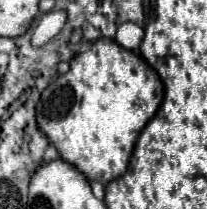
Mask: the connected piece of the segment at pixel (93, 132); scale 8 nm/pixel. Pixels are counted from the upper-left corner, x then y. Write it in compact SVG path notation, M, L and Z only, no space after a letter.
M103 37L95 41L91 49L77 53L71 59L71 69L65 75L53 79L51 85L43 91L41 101L37 103L37 121L41 131L57 147L59 157L83 171L89 181L97 179L103 185L107 185L107 181L125 173L137 137L147 125L147 121L151 121L151 117L157 113L163 95L165 93L159 75L155 73L155 69L151 69L151 65L145 63L145 59L139 53L121 47L113 39Z

